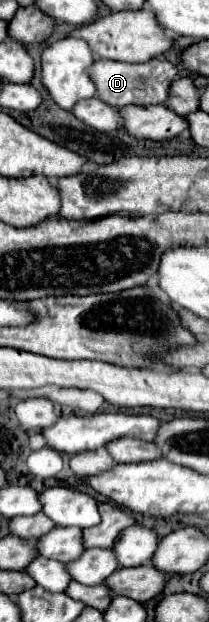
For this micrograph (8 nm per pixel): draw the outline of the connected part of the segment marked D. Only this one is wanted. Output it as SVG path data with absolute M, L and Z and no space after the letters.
M152 58L142 64L128 64L128 62L114 62L114 60L96 60L90 68L88 74L92 82L96 84L96 94L102 102L106 102L112 108L120 108L126 104L164 104L168 98L170 84L174 76L178 74L178 68L170 64L164 58Z

